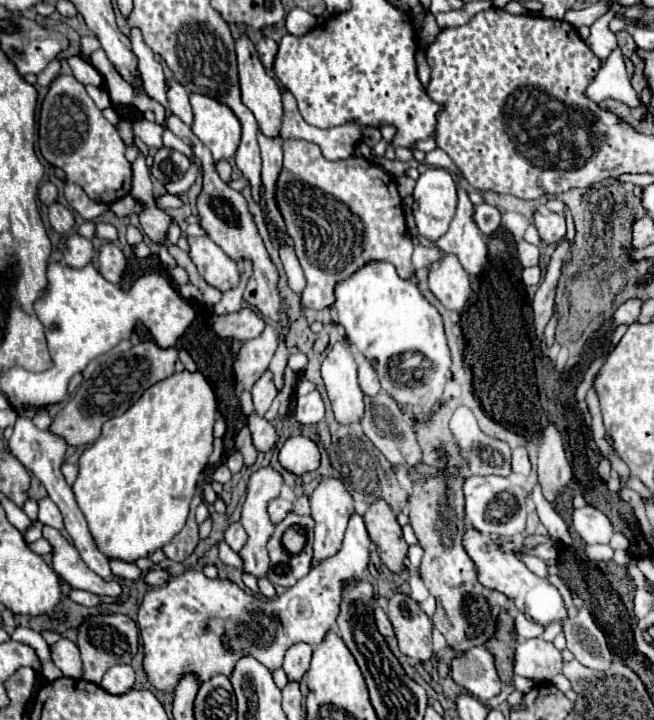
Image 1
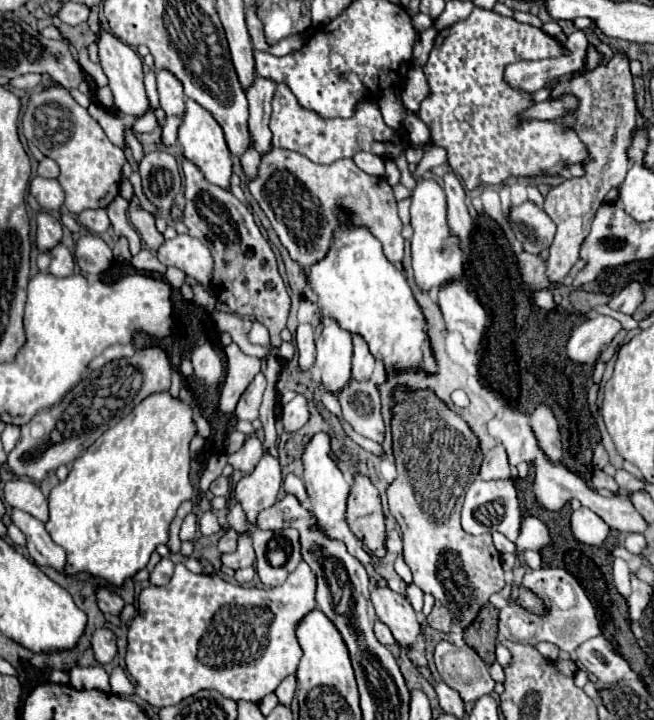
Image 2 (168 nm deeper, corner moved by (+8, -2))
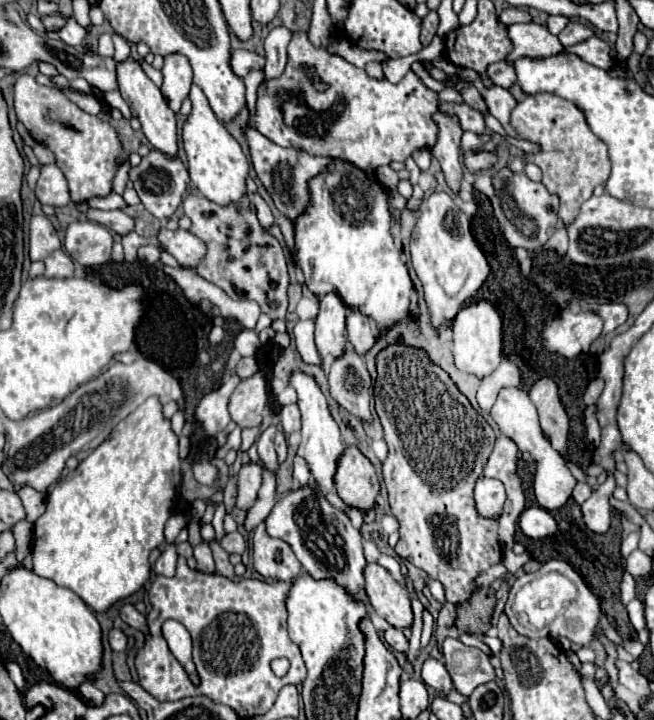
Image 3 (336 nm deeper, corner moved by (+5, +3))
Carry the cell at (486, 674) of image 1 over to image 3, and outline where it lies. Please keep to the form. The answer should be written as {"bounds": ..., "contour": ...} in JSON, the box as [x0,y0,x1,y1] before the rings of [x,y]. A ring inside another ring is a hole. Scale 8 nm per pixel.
{"bounds":[442,639,494,695],"contour":[[[444,639],[442,645],[444,665],[454,681],[454,687],[462,695],[470,695],[478,685],[494,681],[494,667],[490,665],[488,655],[476,647],[468,647],[458,639]]]}

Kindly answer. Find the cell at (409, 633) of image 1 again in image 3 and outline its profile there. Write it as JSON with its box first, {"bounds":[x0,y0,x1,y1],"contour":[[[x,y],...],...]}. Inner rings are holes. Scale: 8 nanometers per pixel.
{"bounds":[366,563,414,629],"contour":[[[378,563],[366,565],[366,593],[372,609],[398,629],[412,627],[414,615],[408,591]]]}

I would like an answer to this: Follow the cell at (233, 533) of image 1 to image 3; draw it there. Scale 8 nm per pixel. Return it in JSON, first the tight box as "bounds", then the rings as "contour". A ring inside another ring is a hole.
{"bounds":[220,531,246,553],"contour":[[[236,531],[236,533],[226,533],[224,537],[222,537],[222,541],[220,541],[220,545],[228,551],[228,553],[244,553],[244,549],[246,549],[246,543],[244,543],[244,537]]]}

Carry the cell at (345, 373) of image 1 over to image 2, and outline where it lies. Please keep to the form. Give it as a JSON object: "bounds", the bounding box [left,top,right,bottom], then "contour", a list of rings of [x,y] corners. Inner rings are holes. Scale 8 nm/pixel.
{"bounds":[315,320,353,392],"contour":[[[325,320],[319,338],[315,340],[317,346],[317,360],[315,364],[321,366],[321,382],[329,392],[341,390],[347,380],[351,378],[351,354],[353,342],[351,334],[335,320]]]}

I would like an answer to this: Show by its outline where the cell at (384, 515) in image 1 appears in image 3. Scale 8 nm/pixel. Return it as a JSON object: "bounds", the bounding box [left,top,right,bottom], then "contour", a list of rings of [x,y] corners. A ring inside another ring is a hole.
{"bounds":[336,447,380,515],"contour":[[[346,447],[336,471],[336,489],[340,499],[366,515],[376,507],[376,497],[380,493],[380,481],[372,463],[356,449]]]}

